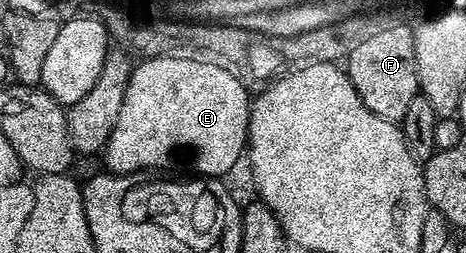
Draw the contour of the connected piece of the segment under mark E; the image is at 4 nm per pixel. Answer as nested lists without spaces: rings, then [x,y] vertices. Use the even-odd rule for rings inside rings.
[[[155,57],[154,59],[141,59],[140,62],[136,64],[132,68],[132,71],[129,75],[129,80],[126,83],[125,87],[125,96],[122,101],[122,108],[119,109],[118,119],[115,121],[114,127],[110,131],[109,139],[106,141],[105,146],[103,148],[103,163],[106,168],[110,172],[119,174],[119,175],[133,175],[134,173],[138,173],[137,171],[149,171],[152,167],[169,167],[172,163],[177,163],[182,159],[183,162],[186,163],[187,166],[190,167],[190,172],[196,173],[201,177],[225,177],[225,174],[228,173],[229,170],[232,169],[233,166],[236,165],[237,162],[242,162],[243,156],[247,151],[247,140],[249,138],[249,109],[251,106],[251,95],[250,92],[245,88],[241,82],[235,77],[231,77],[231,73],[227,73],[227,69],[219,69],[219,65],[207,65],[207,61],[191,61],[190,59],[184,59],[183,57]]]

